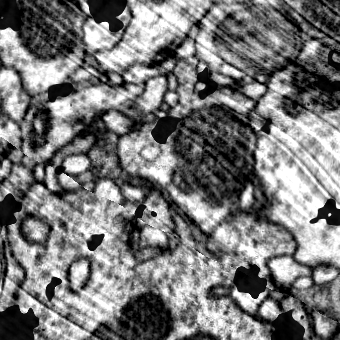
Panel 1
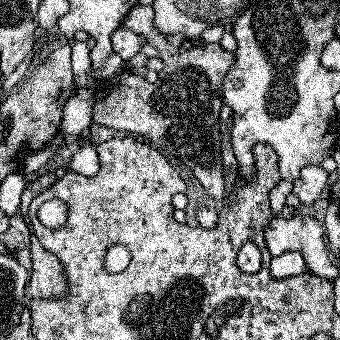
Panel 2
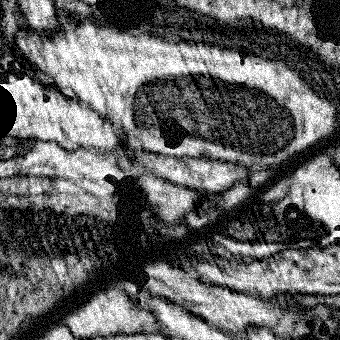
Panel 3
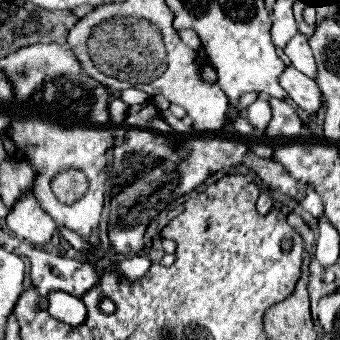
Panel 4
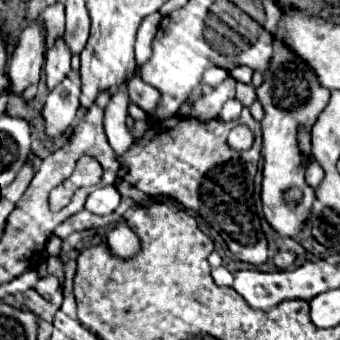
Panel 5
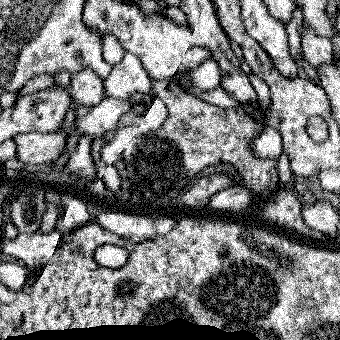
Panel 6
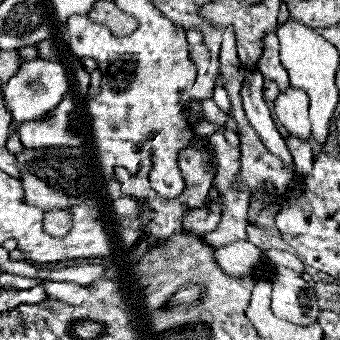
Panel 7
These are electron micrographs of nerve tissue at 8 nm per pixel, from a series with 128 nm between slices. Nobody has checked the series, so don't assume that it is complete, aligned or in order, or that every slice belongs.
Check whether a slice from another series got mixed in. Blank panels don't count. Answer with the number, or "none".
3

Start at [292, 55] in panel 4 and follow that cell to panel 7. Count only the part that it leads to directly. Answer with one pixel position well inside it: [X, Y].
[292, 107]

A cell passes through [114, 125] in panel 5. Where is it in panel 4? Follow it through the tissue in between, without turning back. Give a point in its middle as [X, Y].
[261, 113]

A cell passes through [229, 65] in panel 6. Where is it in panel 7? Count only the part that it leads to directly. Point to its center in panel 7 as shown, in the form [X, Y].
[144, 96]

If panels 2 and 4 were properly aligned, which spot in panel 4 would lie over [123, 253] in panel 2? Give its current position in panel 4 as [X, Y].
[226, 287]

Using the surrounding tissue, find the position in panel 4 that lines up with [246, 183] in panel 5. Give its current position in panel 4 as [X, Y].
[119, 175]

